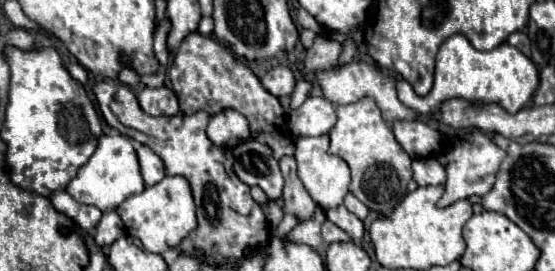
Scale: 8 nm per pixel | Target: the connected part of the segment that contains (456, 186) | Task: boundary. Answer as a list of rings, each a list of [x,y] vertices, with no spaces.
[[[475,130],[475,132],[463,134],[459,138],[453,138],[451,146],[437,156],[437,160],[447,170],[445,194],[441,196],[437,206],[445,208],[445,206],[451,206],[453,202],[469,198],[469,196],[483,196],[483,194],[487,194],[493,188],[493,184],[495,184],[495,176],[499,172],[499,164],[503,162],[503,156],[505,156],[505,152],[499,146],[493,144],[489,134],[483,134],[483,132]]]

